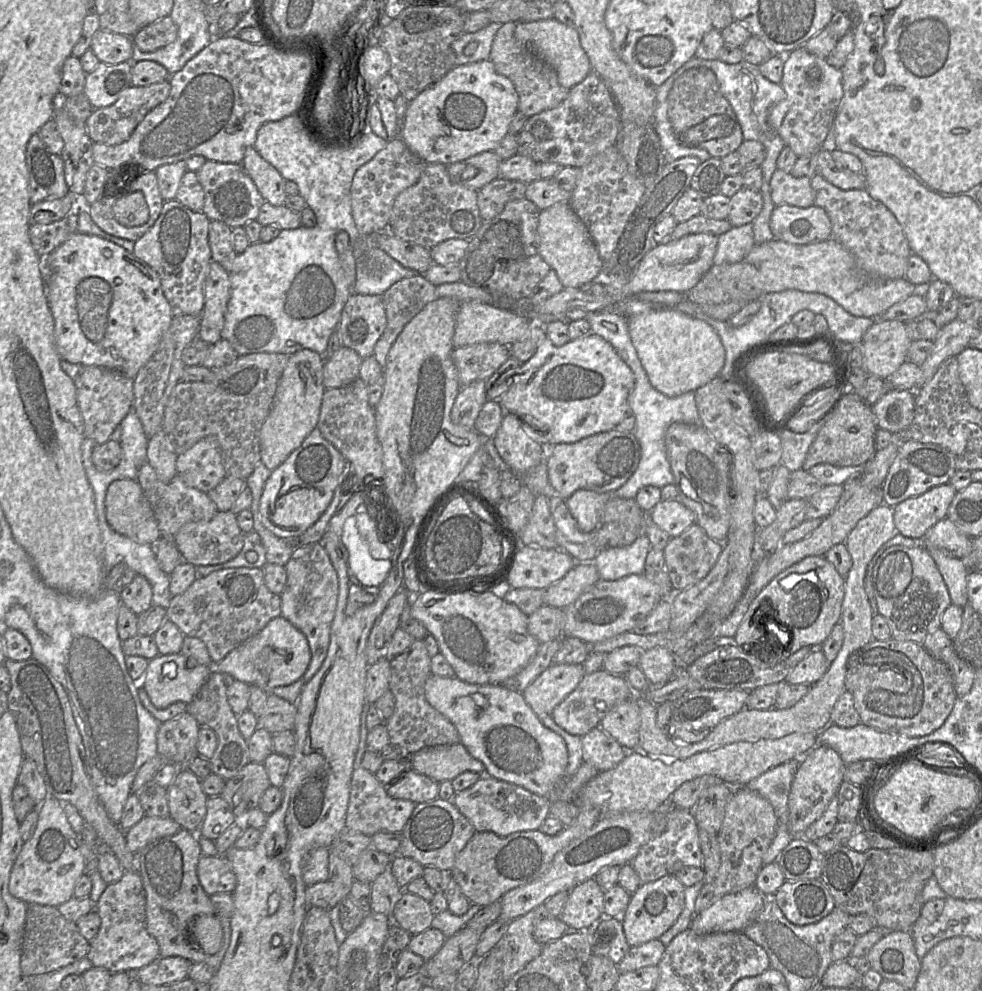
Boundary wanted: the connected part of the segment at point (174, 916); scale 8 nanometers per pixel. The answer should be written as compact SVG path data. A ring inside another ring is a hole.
M180 829L176 834L151 841L135 855L137 872L146 892L146 929L158 942L160 957L181 956L192 963L203 962L216 972L230 944L230 917L214 908L210 896L199 882L197 864L202 851L197 833ZM201 914L216 918L222 926L222 945L216 954L205 954L197 939L196 943L189 942L189 924Z

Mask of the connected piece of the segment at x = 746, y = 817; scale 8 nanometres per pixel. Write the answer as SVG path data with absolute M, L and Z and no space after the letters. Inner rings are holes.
M747 787L735 788L718 832L721 862L710 883L704 883L696 899L695 915L710 907L725 895L755 886L763 867L763 856L772 843L777 827L777 817L770 802Z

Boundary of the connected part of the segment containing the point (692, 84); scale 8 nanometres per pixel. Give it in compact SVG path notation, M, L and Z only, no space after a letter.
M693 67L678 77L667 96L667 115L679 144L686 147L706 150L711 157L723 158L736 151L744 141L742 129L737 116L728 100L722 95L714 72L705 67Z

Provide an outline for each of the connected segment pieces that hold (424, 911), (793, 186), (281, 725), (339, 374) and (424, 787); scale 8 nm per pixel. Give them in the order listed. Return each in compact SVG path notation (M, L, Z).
M404 890L394 907L391 923L396 923L413 936L431 928L434 917L430 901Z
M776 169L770 181L770 194L776 206L806 208L814 205L814 191L809 177L794 177L790 172Z
M270 692L262 714L258 717L258 727L262 727L272 734L285 730L293 731L296 713L296 704Z
M341 346L330 359L324 362L325 390L342 388L356 381L359 378L362 361L355 351Z
M410 769L386 789L392 798L406 799L420 804L439 798L440 783Z

